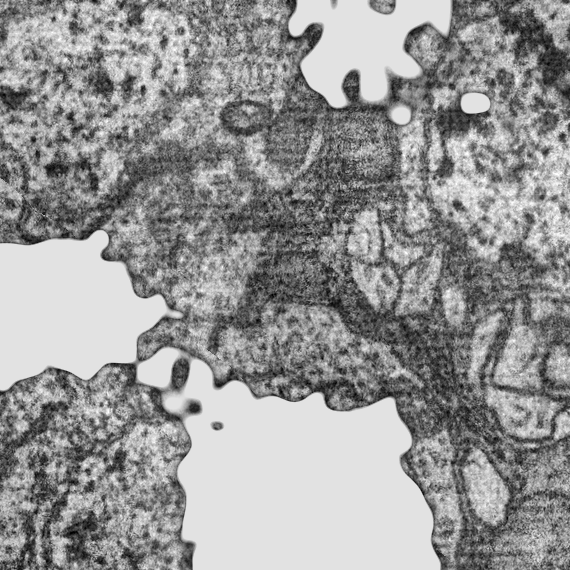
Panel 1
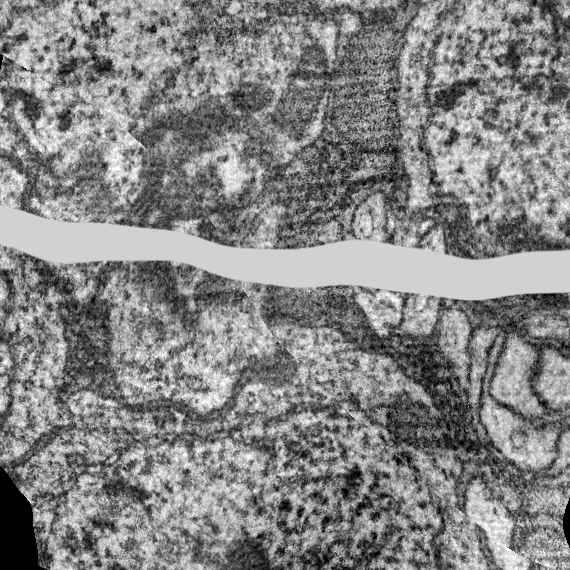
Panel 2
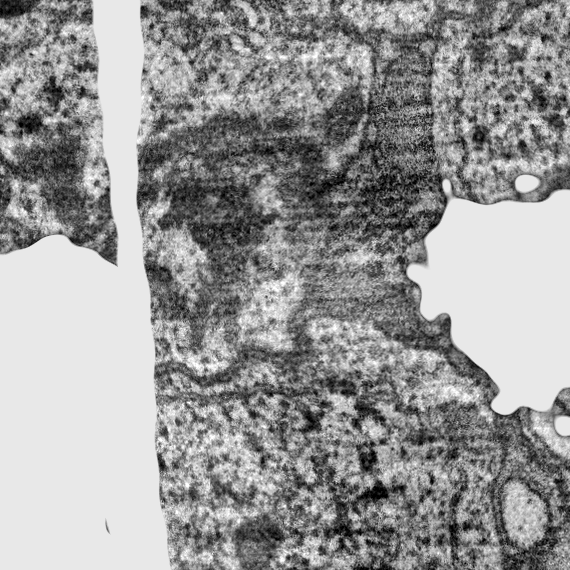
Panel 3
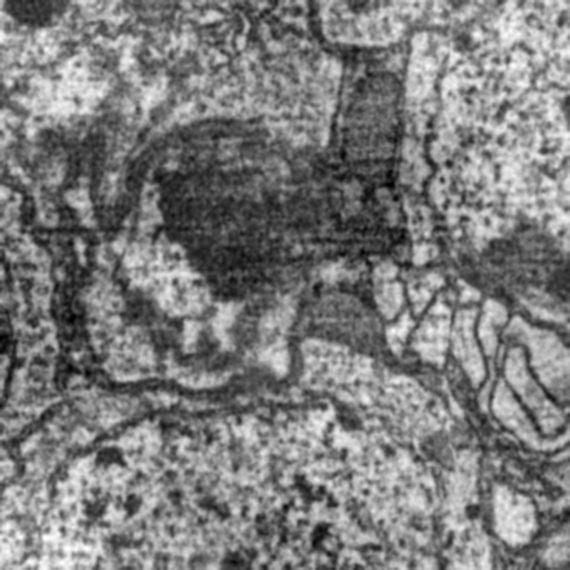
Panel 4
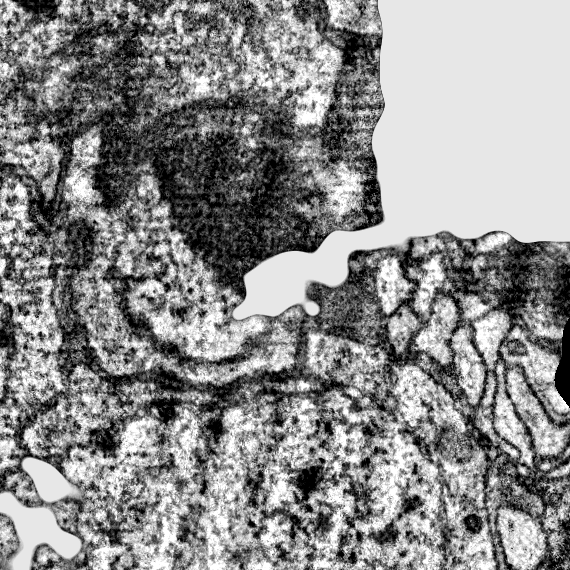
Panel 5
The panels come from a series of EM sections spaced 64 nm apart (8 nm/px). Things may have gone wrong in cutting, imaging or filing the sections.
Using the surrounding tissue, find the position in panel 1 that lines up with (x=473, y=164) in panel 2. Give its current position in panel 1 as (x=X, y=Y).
(x=469, y=193)

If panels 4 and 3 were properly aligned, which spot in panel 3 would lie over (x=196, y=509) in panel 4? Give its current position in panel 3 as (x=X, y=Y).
(x=214, y=495)

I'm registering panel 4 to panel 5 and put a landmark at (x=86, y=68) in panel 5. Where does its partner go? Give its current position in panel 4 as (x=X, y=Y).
(x=86, y=80)

